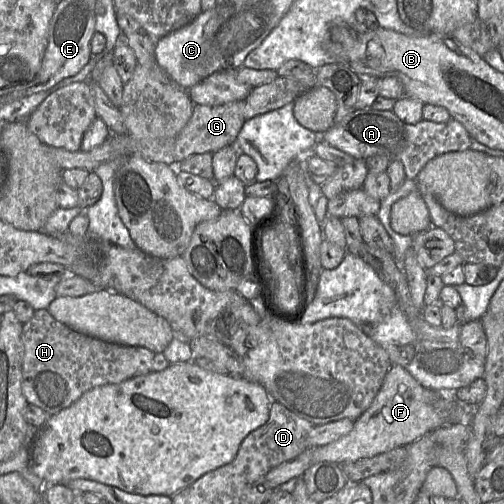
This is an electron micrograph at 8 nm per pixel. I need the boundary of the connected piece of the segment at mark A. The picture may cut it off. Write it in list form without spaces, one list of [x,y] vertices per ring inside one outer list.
[[[355,109],[322,135],[324,142],[355,159],[366,160],[374,155],[384,155],[391,161],[400,161],[407,180],[416,180],[425,164],[436,156],[470,149],[471,139],[462,124],[454,118],[443,123],[421,120],[408,124],[392,111],[373,109]]]

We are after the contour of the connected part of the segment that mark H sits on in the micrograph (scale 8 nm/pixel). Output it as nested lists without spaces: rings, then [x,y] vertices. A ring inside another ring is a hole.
[[[48,309],[35,310],[32,318],[23,324],[22,334],[22,391],[28,403],[39,406],[49,415],[67,408],[94,387],[120,383],[133,377],[162,371],[171,364],[163,352],[154,352],[142,346],[111,343],[77,332],[56,320]]]

